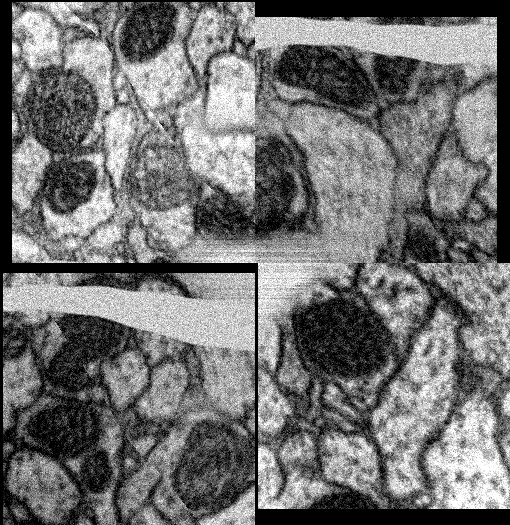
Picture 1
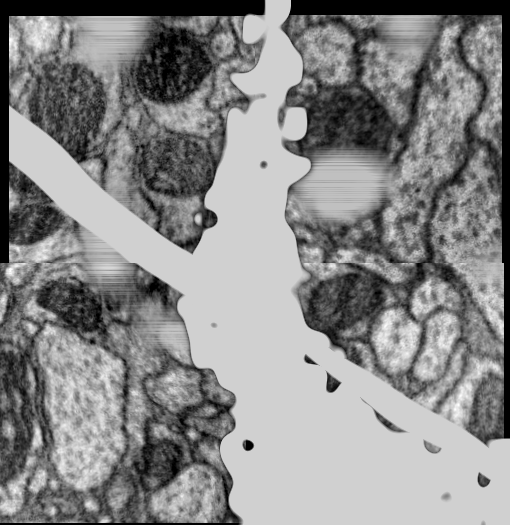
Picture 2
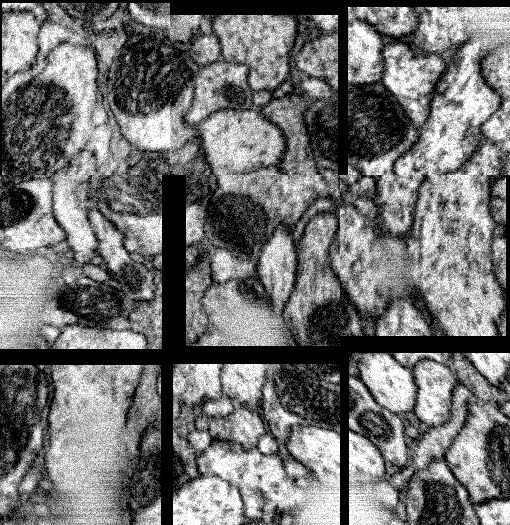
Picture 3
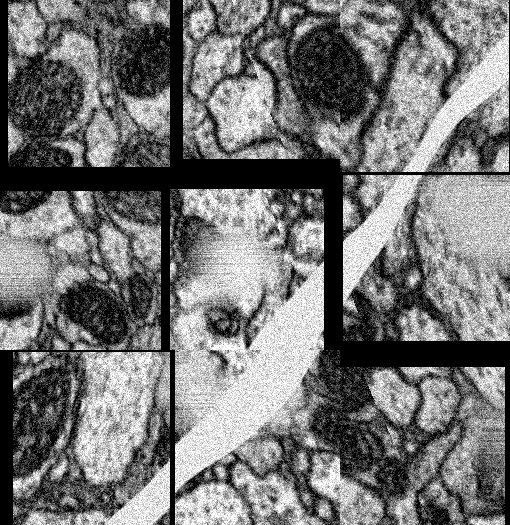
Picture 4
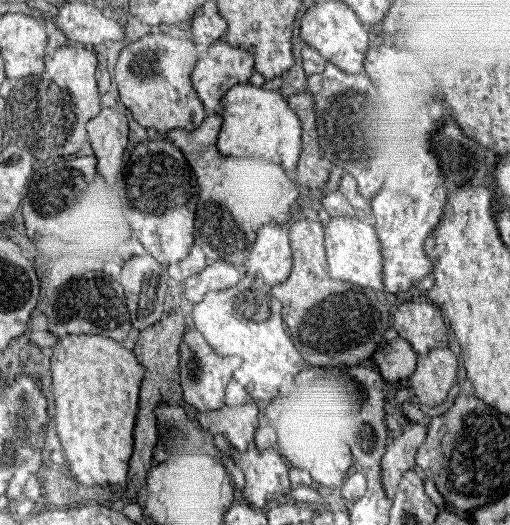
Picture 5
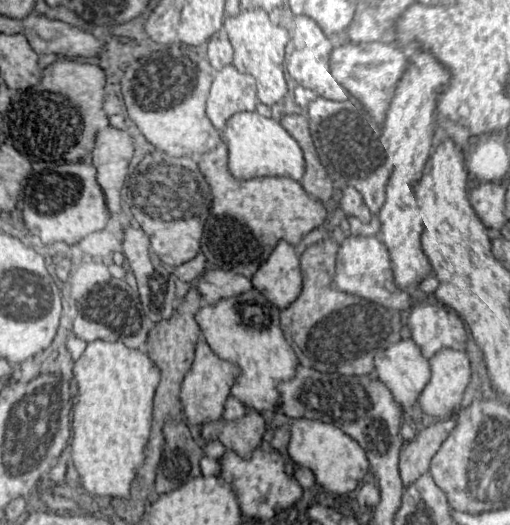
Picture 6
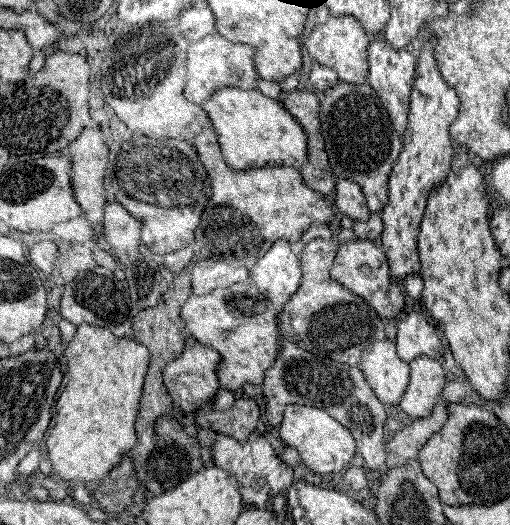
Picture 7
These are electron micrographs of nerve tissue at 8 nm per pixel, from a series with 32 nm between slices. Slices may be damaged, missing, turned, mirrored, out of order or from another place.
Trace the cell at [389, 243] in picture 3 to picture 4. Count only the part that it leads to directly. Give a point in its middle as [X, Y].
[413, 277]

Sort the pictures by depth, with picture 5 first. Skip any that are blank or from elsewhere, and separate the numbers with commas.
5, 1, 6, 4, 7, 2, 3

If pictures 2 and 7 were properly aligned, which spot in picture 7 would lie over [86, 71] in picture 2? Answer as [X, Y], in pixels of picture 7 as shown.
[53, 89]

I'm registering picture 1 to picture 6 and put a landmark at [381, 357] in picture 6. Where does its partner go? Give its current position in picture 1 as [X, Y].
[106, 363]

